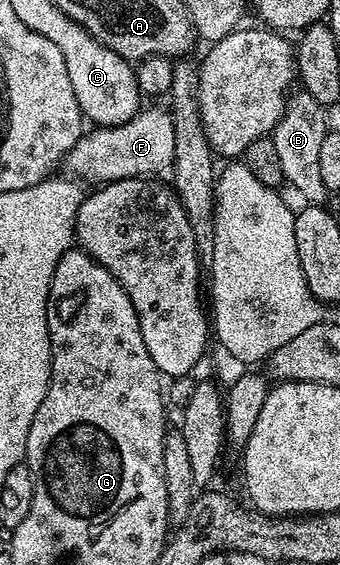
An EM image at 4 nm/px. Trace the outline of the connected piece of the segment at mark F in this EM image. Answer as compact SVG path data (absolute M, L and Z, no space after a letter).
M166 108L140 109L133 118L119 127L96 127L77 140L65 156L63 164L79 180L95 182L94 185L121 180L147 178L168 171L173 164L175 152L175 128L173 115Z

